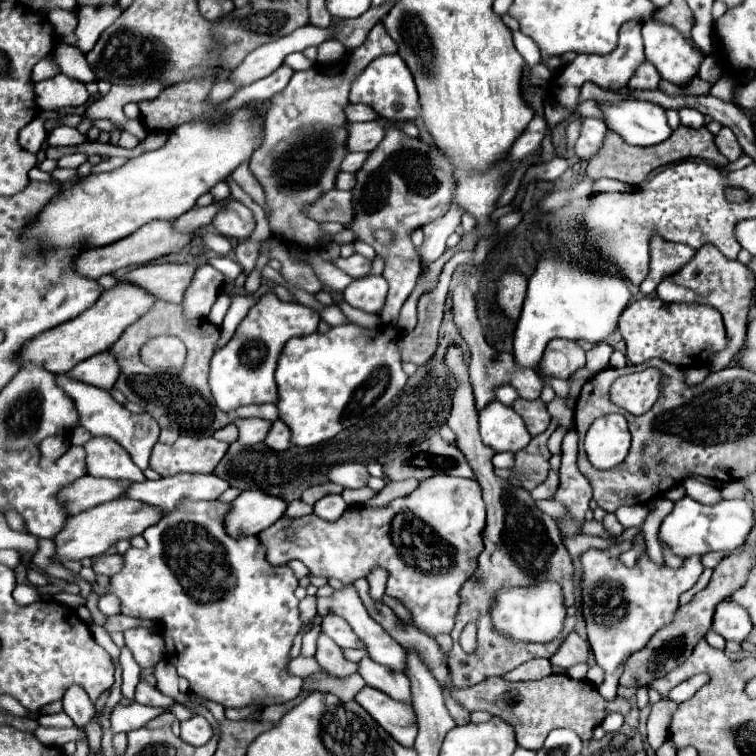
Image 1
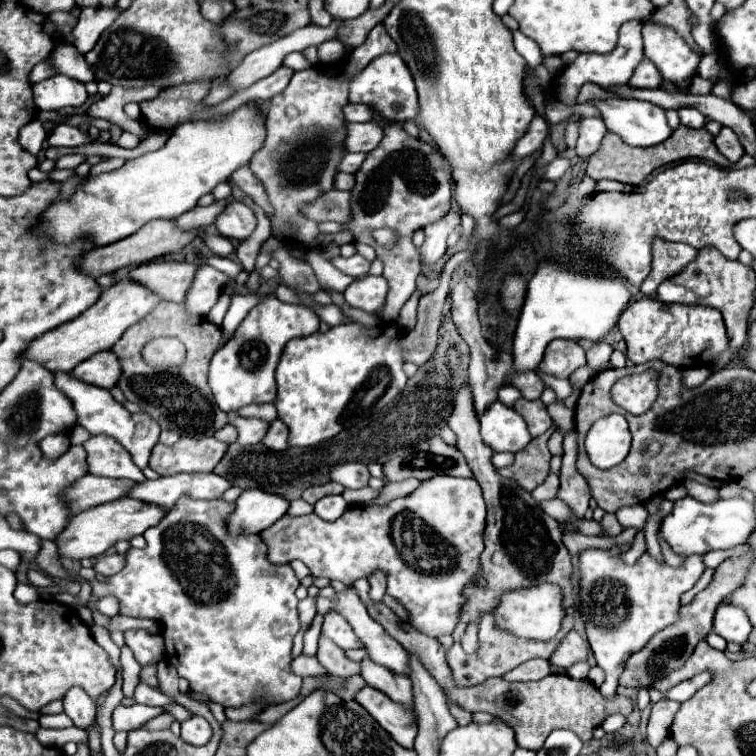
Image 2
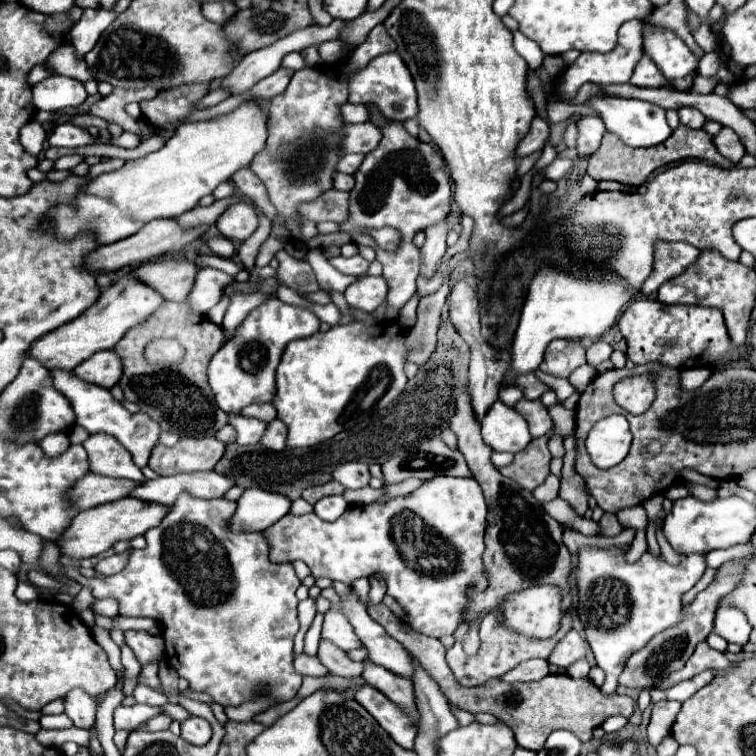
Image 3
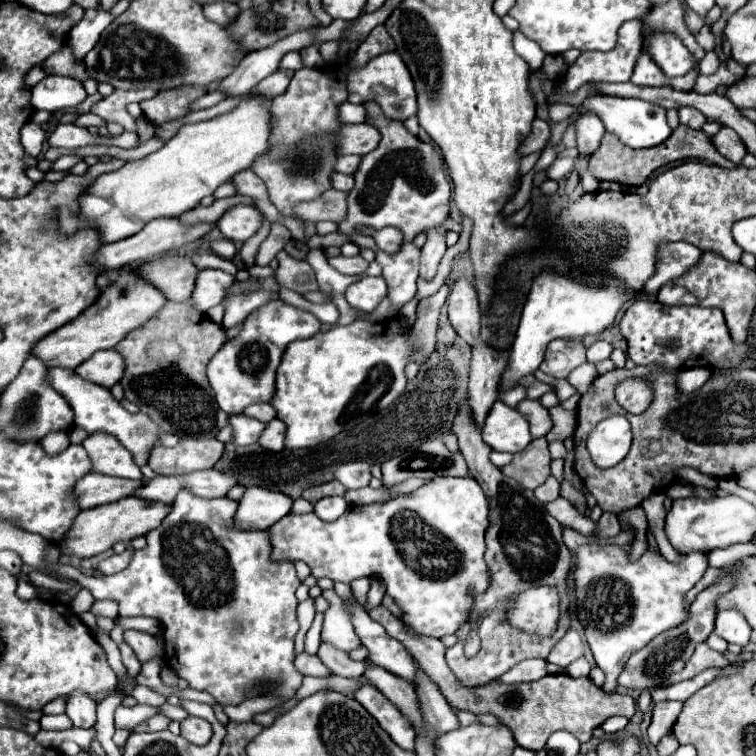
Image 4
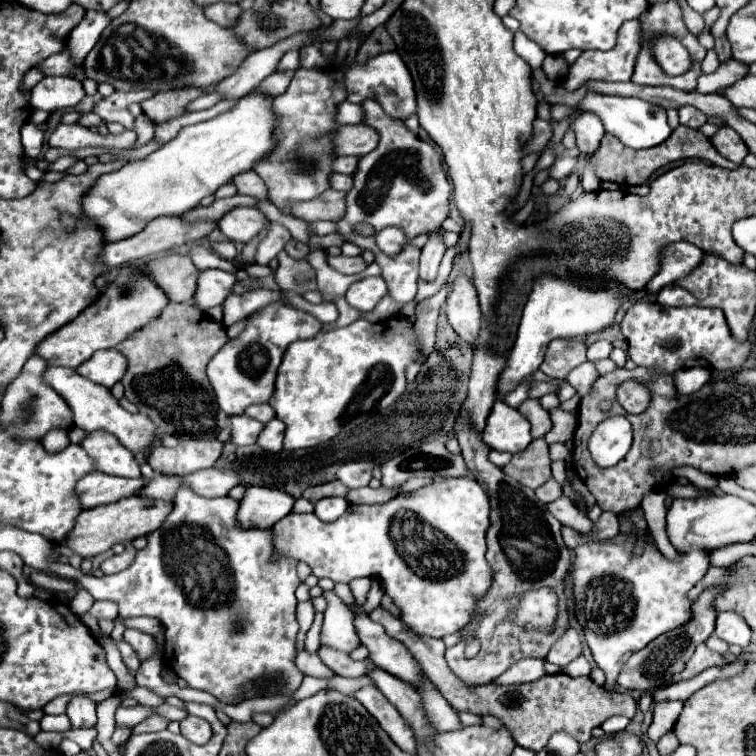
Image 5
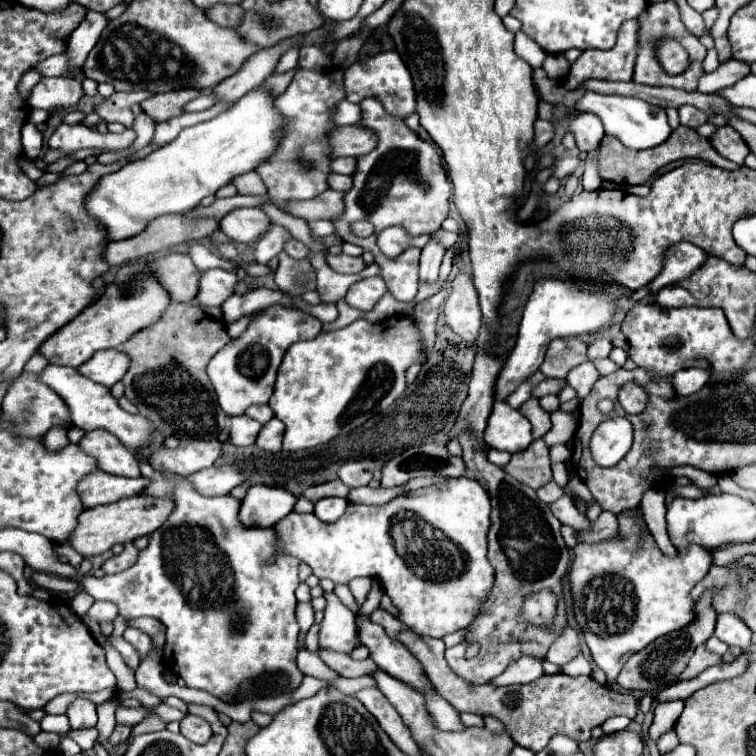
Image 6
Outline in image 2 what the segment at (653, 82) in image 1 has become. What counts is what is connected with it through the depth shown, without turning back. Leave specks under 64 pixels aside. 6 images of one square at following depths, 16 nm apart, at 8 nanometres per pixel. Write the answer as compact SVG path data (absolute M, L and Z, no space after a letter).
M646 58L642 60L642 64L636 68L634 76L630 78L630 86L632 88L644 88L644 90L652 90L652 88L658 88L660 82L664 78L660 76L660 72L656 70L656 66L652 62L648 62Z

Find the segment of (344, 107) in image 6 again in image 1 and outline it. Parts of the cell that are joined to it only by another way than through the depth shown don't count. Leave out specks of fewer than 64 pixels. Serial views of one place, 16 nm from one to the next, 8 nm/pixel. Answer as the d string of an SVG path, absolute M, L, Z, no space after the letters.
M350 104L346 108L346 116L348 116L348 122L368 122L378 118L378 114L364 104Z

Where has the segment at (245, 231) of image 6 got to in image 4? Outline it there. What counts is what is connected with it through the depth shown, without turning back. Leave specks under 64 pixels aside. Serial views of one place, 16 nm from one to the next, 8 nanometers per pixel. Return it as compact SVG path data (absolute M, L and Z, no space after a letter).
M236 204L236 208L228 208L224 218L220 218L216 226L228 240L246 242L260 228L260 214L252 206Z

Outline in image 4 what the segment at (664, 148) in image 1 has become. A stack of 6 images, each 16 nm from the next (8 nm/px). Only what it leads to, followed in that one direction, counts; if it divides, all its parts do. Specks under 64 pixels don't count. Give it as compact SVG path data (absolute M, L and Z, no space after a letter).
M678 126L672 136L658 144L658 146L652 146L652 148L640 148L640 150L634 150L634 148L628 148L626 144L620 142L618 136L612 136L612 134L604 134L602 138L602 148L598 148L590 158L588 158L588 168L592 172L594 178L598 180L612 180L612 182L620 182L620 184L626 184L626 186L640 186L648 180L648 176L658 170L660 166L666 166L670 162L676 162L676 160L686 160L686 158L698 158L698 160L708 160L710 164L716 164L720 168L736 168L734 162L726 160L712 144L712 138L708 134L704 134L702 130L692 130L688 126Z

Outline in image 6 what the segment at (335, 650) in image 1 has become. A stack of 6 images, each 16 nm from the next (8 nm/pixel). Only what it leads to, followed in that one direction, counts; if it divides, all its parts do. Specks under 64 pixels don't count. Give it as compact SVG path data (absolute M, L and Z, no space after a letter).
M320 652L320 658L326 666L330 666L334 672L338 672L340 676L346 676L346 678L358 678L358 676L370 674L378 668L370 658L358 662L358 660L352 660L344 652Z

